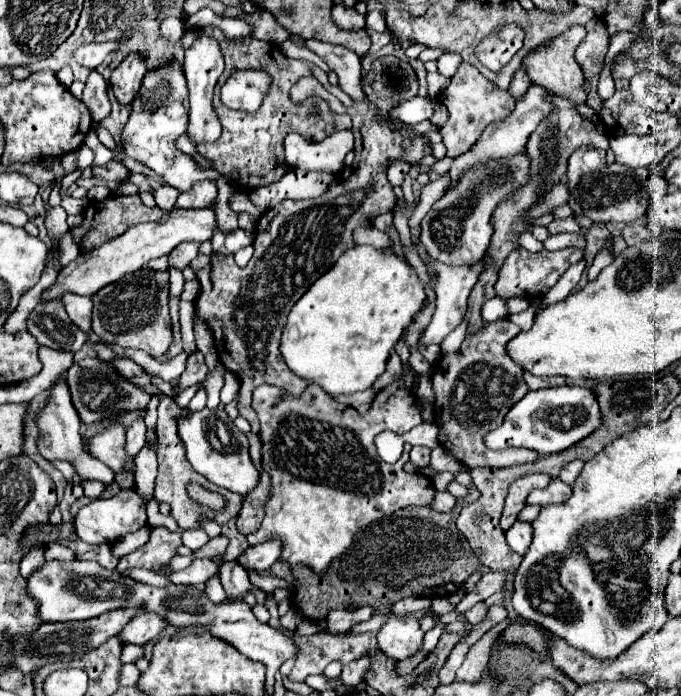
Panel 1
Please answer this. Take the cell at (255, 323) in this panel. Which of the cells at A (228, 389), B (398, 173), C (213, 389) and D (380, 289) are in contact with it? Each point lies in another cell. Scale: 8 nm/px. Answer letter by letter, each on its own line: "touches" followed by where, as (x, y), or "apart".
A: touches (238, 378)
B: touches (389, 166)
C: touches (223, 365)
D: touches (291, 310)

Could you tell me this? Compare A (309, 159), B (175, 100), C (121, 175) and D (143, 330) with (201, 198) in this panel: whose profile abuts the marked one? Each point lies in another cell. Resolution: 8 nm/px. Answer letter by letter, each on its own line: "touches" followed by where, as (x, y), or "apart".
A: apart
B: touches (197, 182)
C: apart
D: apart

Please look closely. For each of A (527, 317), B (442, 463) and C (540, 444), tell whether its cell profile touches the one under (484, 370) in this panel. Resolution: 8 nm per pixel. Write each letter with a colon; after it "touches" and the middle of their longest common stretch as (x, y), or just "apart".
A: touches (515, 323)
B: touches (453, 456)
C: touches (507, 447)

